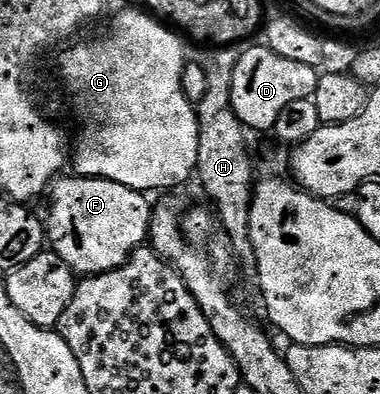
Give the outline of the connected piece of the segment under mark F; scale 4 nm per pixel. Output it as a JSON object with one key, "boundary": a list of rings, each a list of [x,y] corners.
{"boundary":[[[62,174],[55,179],[52,187],[49,189],[48,197],[50,196],[50,217],[45,217],[44,231],[49,247],[52,251],[66,263],[71,270],[73,270],[79,277],[85,278],[87,276],[99,276],[105,272],[116,270],[120,266],[124,266],[124,262],[132,255],[136,249],[143,247],[147,243],[150,235],[150,217],[152,215],[152,204],[147,193],[137,192],[128,186],[120,186],[120,182],[112,182],[111,180],[101,180],[98,176],[80,176],[77,174]]]}

